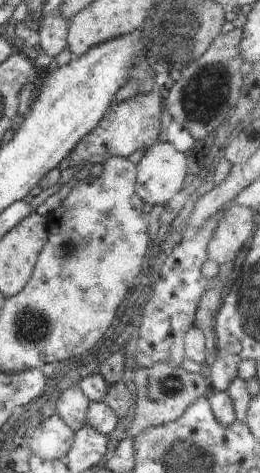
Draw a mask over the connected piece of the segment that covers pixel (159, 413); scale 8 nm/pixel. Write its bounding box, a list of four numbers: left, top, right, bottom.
[128,361,212,437]

